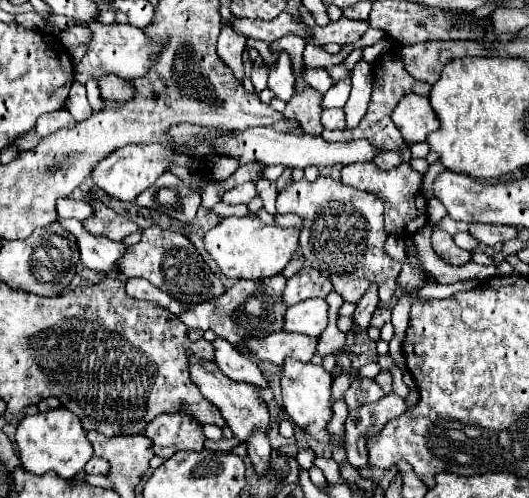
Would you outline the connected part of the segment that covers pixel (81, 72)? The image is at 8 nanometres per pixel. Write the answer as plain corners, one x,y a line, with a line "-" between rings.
94,23
90,27
92,41
82,57
80,63
74,65
74,79
78,83
86,83
88,79
98,79
104,73
116,73
122,79
136,79
146,75
148,67
152,65
152,57
158,53
158,47
152,45
152,41
144,35
142,29
136,29
132,25
100,25

